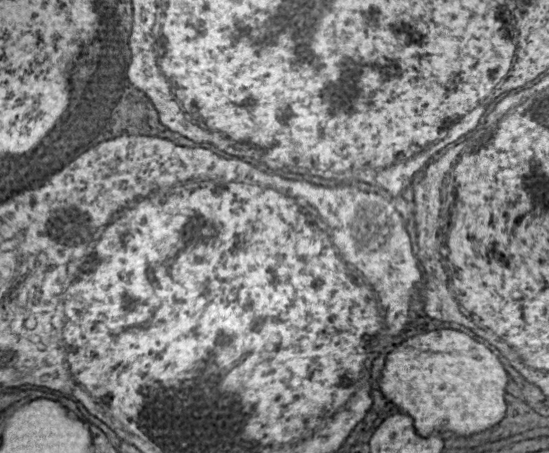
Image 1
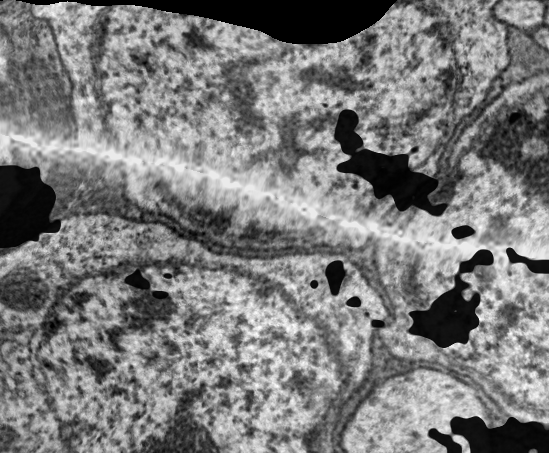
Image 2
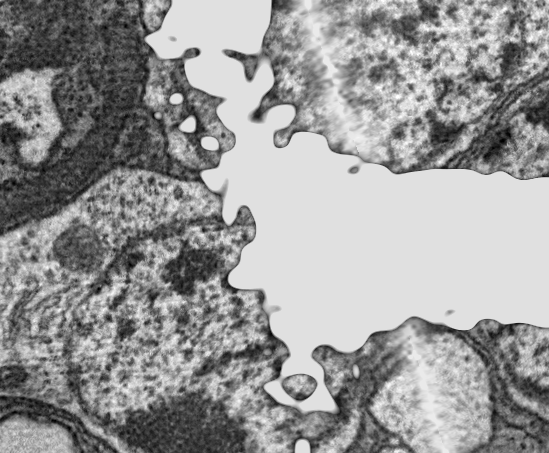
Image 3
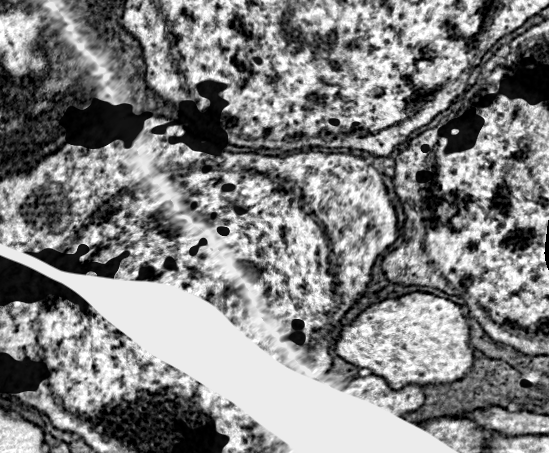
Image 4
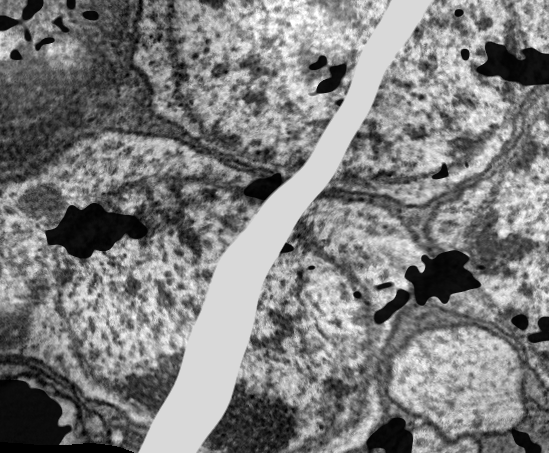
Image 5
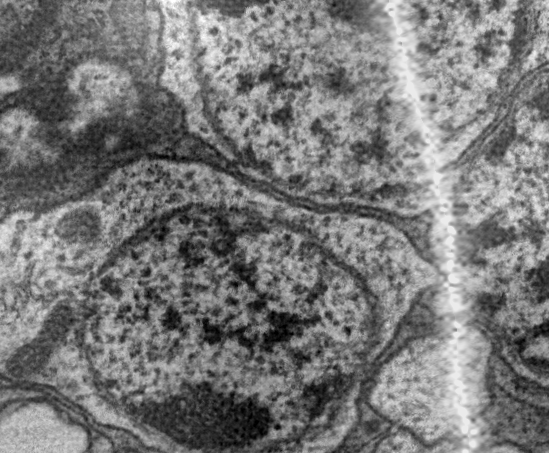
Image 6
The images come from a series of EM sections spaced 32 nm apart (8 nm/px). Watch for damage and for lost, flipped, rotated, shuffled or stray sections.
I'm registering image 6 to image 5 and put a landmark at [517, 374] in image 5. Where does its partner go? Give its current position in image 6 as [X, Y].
[488, 363]

